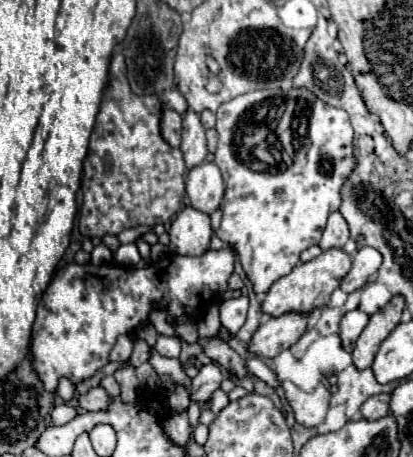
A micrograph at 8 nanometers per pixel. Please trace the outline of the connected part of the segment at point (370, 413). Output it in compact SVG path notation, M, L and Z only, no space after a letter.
M379 393L379 395L373 395L371 399L367 399L361 407L363 419L375 421L379 417L385 417L389 413L389 401L391 401L389 393Z

